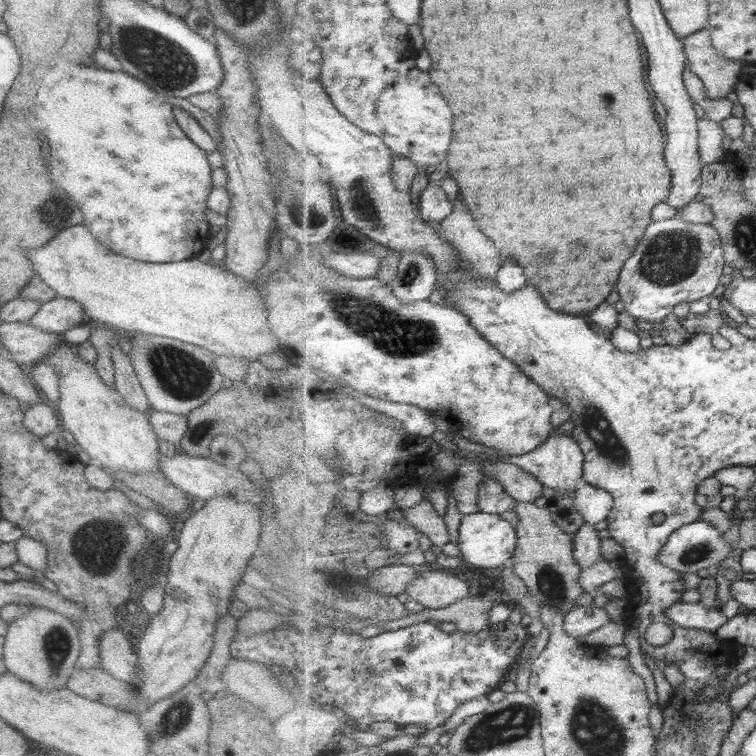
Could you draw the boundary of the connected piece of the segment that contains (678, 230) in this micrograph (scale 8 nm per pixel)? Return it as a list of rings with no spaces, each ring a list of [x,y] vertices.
[[[677,215],[653,221],[618,280],[624,312],[658,327],[676,306],[716,294],[726,265],[724,242],[711,223],[691,223]]]

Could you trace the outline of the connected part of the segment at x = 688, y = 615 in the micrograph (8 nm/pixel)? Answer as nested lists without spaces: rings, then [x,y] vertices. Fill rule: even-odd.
[[[679,602],[666,611],[668,618],[686,629],[698,629],[715,633],[729,623],[729,618],[719,608],[706,608],[700,603]]]

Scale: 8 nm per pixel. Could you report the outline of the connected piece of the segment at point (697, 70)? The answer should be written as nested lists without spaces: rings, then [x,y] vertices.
[[[709,28],[699,30],[687,36],[683,41],[687,58],[689,58],[690,70],[703,82],[706,96],[711,101],[726,98],[727,94],[732,92],[737,85],[743,64],[721,56],[713,44],[712,31]]]

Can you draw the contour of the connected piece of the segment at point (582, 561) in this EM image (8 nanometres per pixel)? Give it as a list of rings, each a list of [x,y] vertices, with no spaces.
[[[591,525],[581,527],[574,534],[575,556],[578,564],[588,573],[591,568],[602,559],[602,539],[599,538],[599,530]]]

